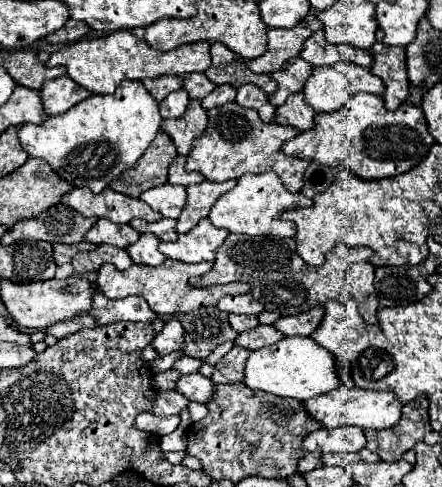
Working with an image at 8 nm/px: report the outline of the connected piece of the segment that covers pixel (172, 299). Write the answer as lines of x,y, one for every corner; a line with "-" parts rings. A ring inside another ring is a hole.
164,260
162,266
156,266
156,268
132,264
128,270
118,270
118,268
114,268
114,264
104,264
98,272
96,286
110,300
126,298
126,296
132,296
132,294
142,296
148,302
148,306
160,316
186,314
186,312
200,308
200,306
214,306
222,296
228,296
228,294
234,296
234,294
250,292
250,284
244,284
244,282
210,286
210,288
194,288
194,286
188,284
188,278
206,274
212,266
213,263
208,261
200,262
200,264
186,264
186,262
178,262
178,260

